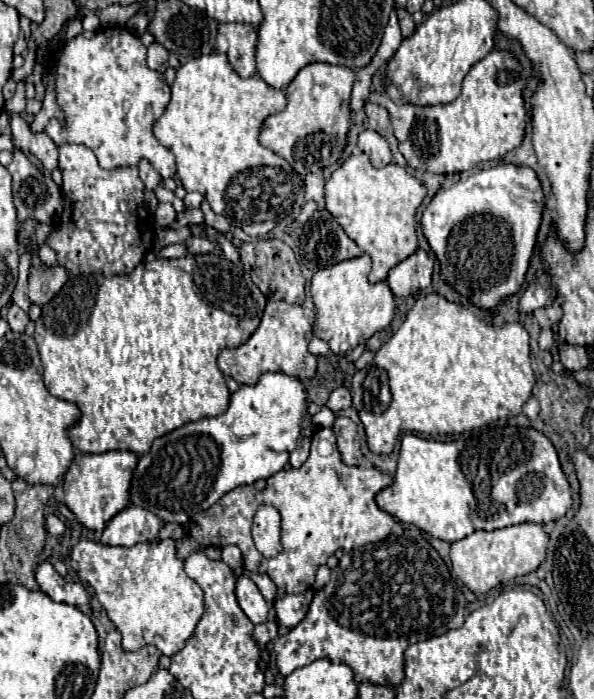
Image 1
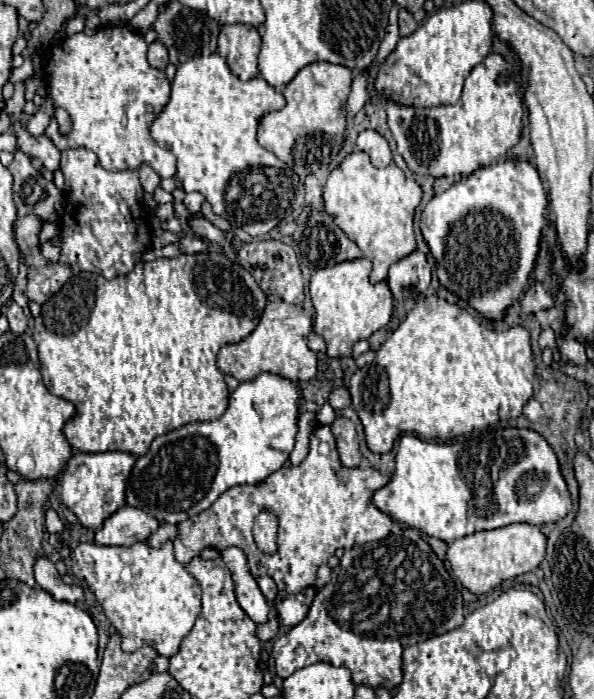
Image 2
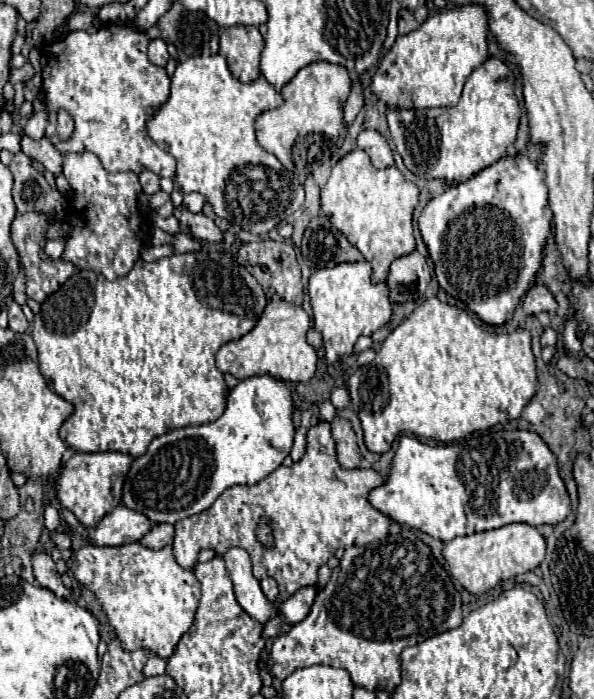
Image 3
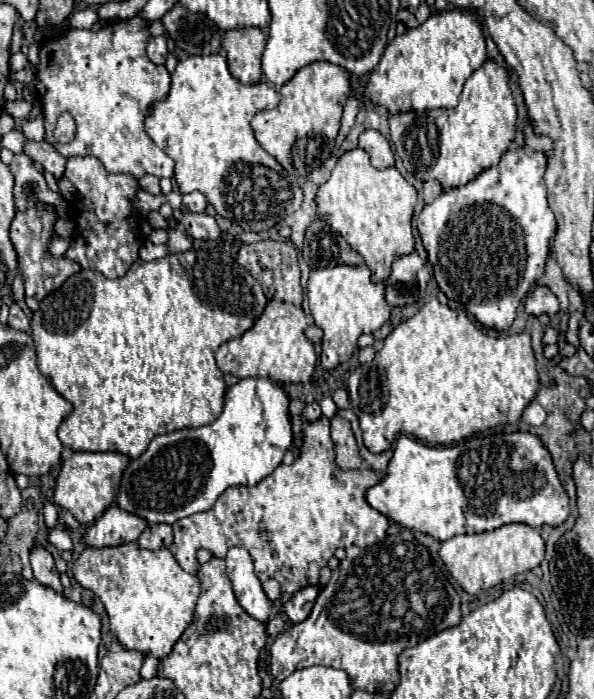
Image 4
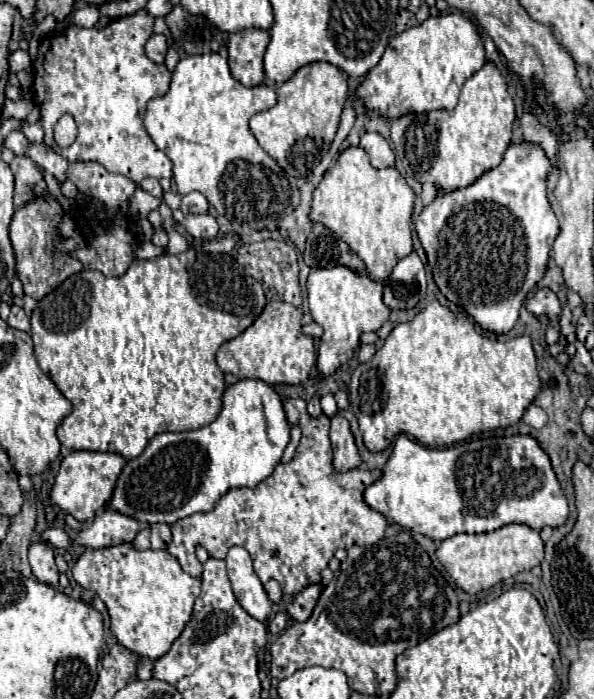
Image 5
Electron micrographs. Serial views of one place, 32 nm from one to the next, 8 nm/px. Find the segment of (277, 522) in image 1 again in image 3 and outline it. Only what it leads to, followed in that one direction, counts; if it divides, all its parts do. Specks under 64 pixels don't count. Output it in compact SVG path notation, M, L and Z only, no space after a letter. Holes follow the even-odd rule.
M262 516L260 522L258 522L256 538L258 538L258 542L260 542L264 548L272 548L272 546L274 546L274 530L272 530L272 522L270 522L266 516Z

